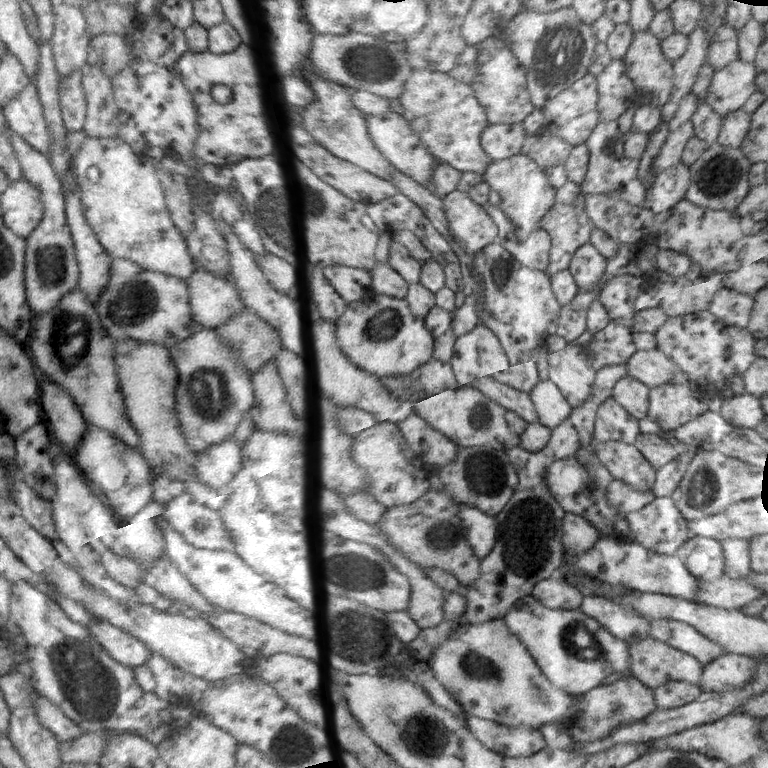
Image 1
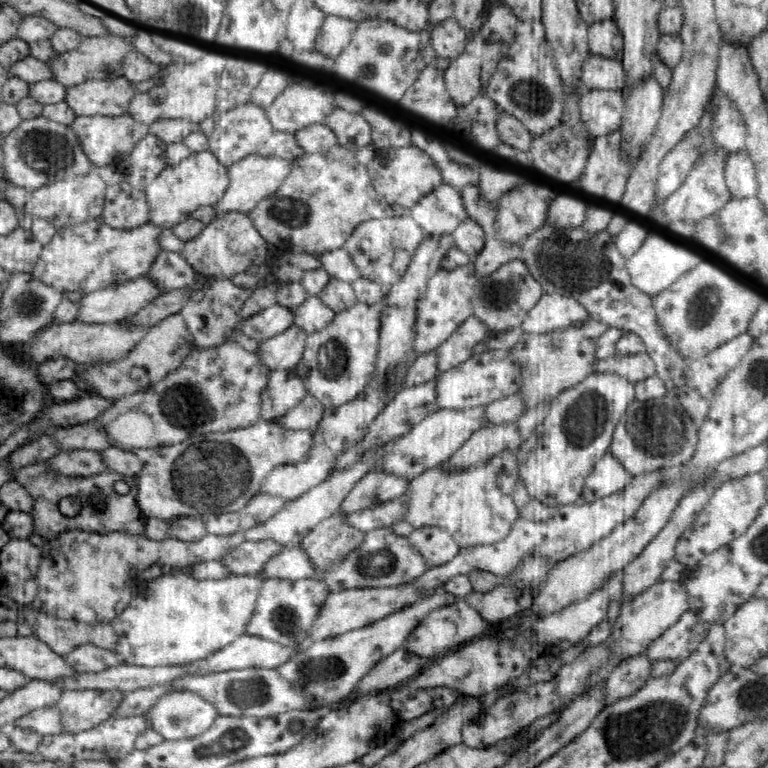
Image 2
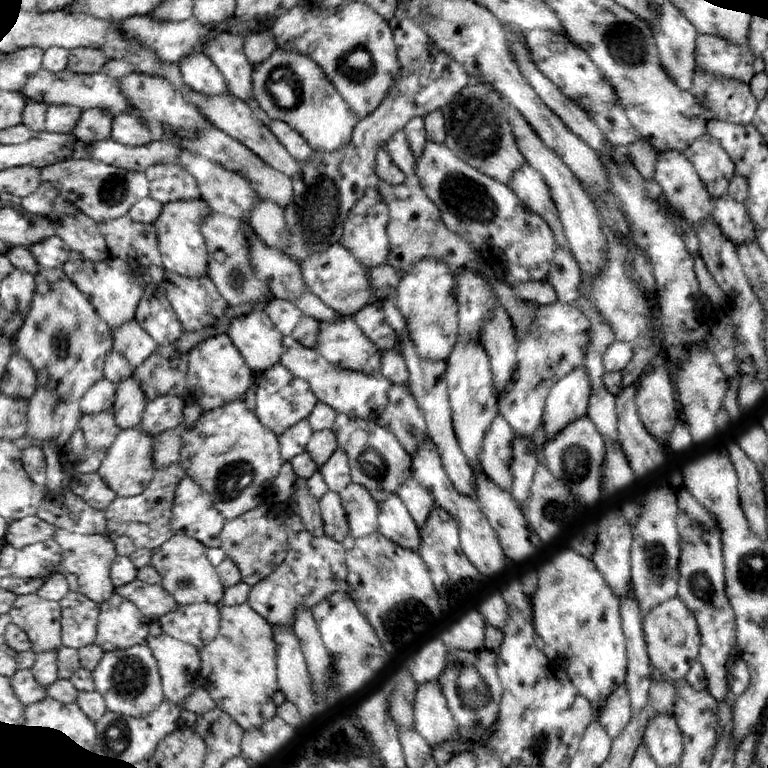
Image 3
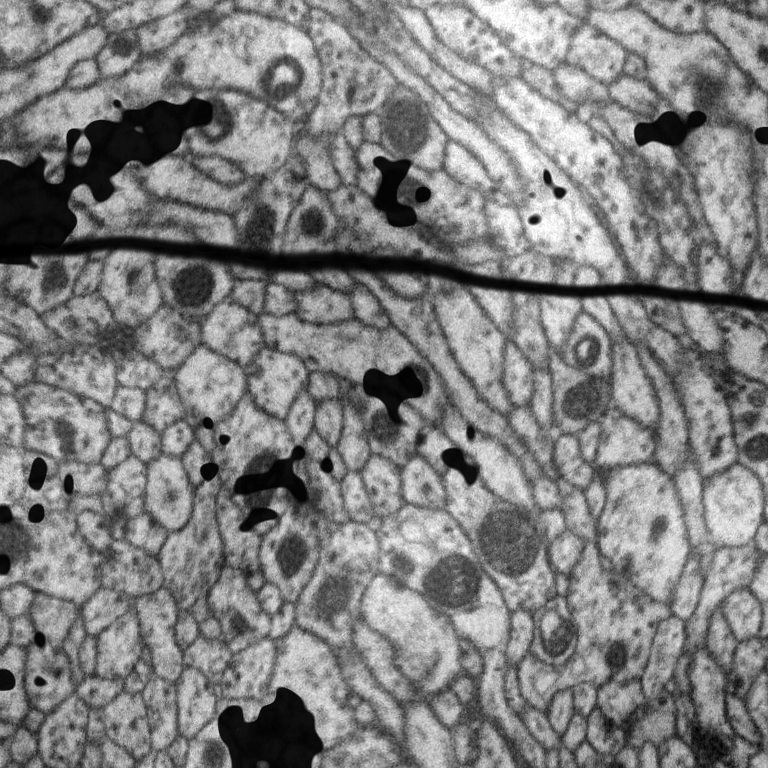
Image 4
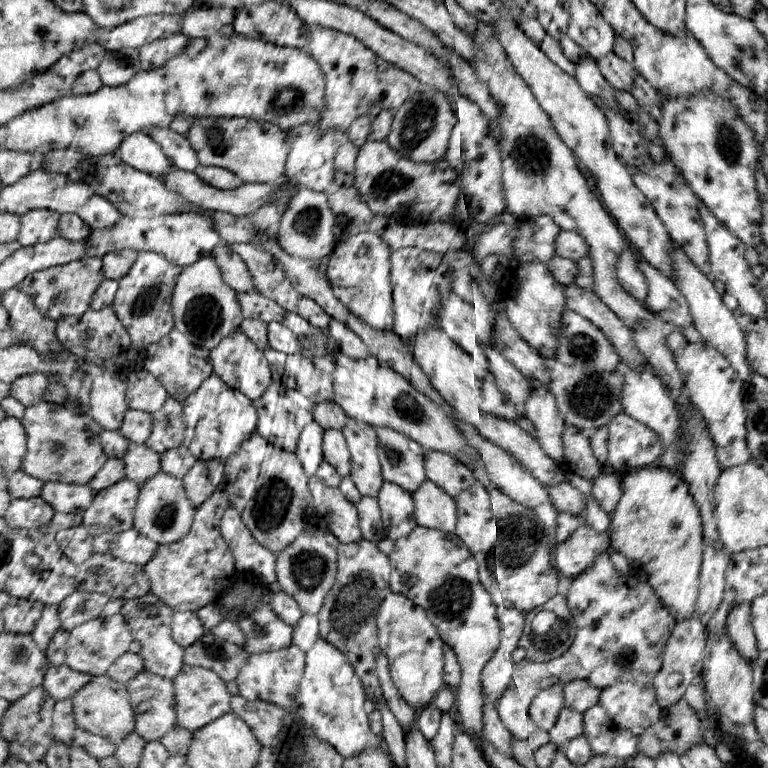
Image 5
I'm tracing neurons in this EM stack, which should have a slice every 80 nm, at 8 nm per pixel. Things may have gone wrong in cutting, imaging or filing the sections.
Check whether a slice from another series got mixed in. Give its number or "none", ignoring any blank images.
none

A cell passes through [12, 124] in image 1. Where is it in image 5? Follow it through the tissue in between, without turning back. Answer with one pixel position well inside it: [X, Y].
[767, 616]

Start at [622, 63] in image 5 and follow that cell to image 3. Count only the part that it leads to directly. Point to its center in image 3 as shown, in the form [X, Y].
[731, 217]

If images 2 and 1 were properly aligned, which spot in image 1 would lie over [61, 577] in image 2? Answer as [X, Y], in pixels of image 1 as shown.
[147, 82]

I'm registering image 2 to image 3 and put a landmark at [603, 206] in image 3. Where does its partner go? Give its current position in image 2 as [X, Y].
[613, 545]

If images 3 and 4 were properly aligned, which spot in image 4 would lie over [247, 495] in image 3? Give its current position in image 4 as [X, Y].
[271, 499]

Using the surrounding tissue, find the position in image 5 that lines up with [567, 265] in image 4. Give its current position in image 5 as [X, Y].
[544, 227]

